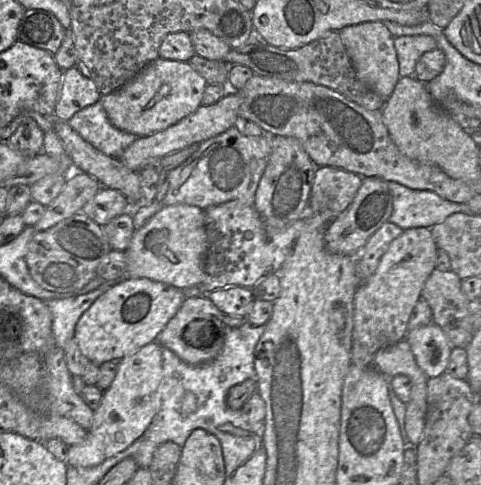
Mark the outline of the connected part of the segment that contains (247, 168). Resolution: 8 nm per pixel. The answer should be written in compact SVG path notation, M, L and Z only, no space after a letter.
M241 123L227 131L201 142L196 151L182 164L168 172L169 189L164 200L154 201L139 208L133 216L135 230L161 208L188 204L206 210L232 200L254 205L255 194L272 151L273 137L266 133L260 138L249 138L241 130Z

